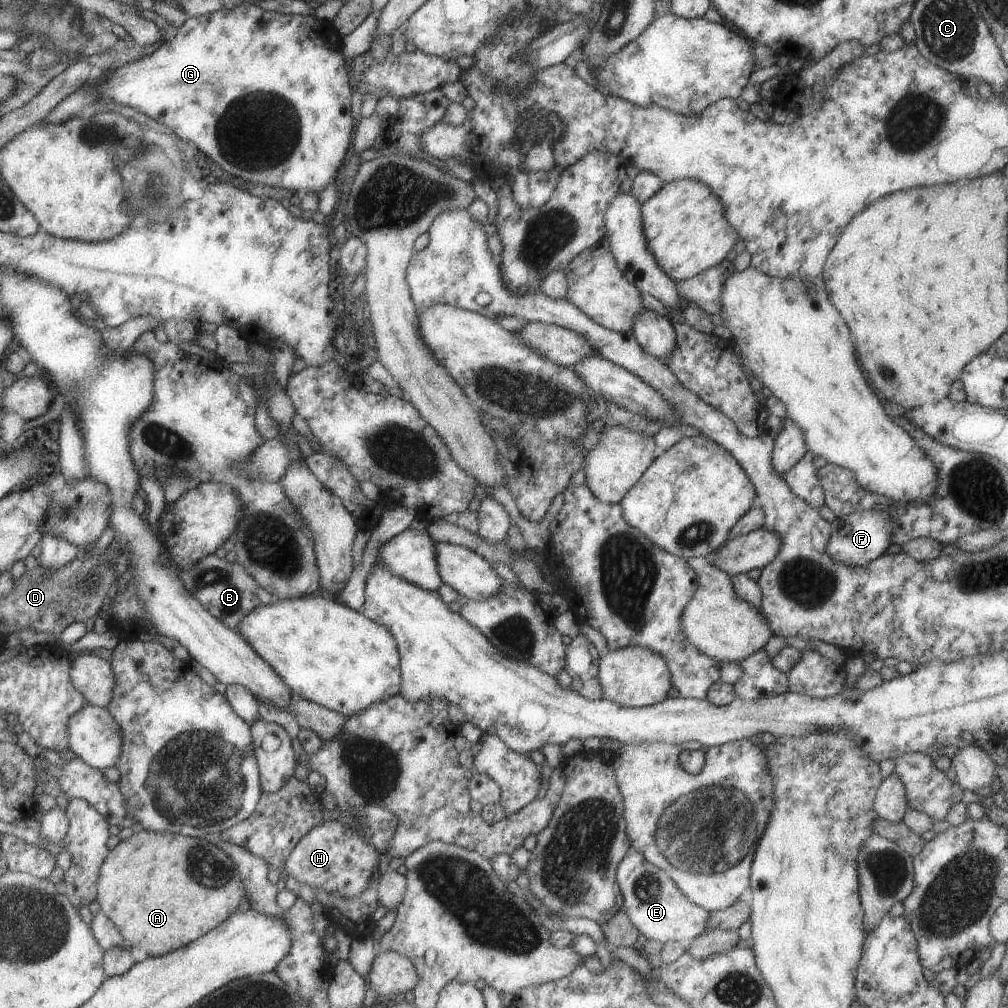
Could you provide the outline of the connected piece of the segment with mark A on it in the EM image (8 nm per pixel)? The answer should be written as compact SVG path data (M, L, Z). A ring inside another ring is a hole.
M138 828L138 831L132 836L121 839L115 848L109 850L109 853L105 856L99 868L95 901L99 904L101 914L103 914L105 918L109 918L110 922L113 922L113 925L119 930L119 934L121 934L121 937L125 940L125 943L130 947L133 947L135 950L141 949L148 956L163 956L204 936L209 930L215 928L217 924L221 924L225 918L228 918L238 910L239 902L245 897L245 890L237 868L235 868L233 862L223 853L221 848L217 848L217 846L211 844L207 838L203 838L203 840L199 840L199 838L200 837L187 838L187 836L181 836L179 834L151 832L151 830Z

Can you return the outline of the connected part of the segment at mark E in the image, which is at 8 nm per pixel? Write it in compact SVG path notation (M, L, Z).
M631 850L619 862L615 880L621 892L622 909L639 934L663 944L667 941L680 941L686 945L689 940L701 935L707 929L707 913L689 902L663 870L646 862L641 854Z

